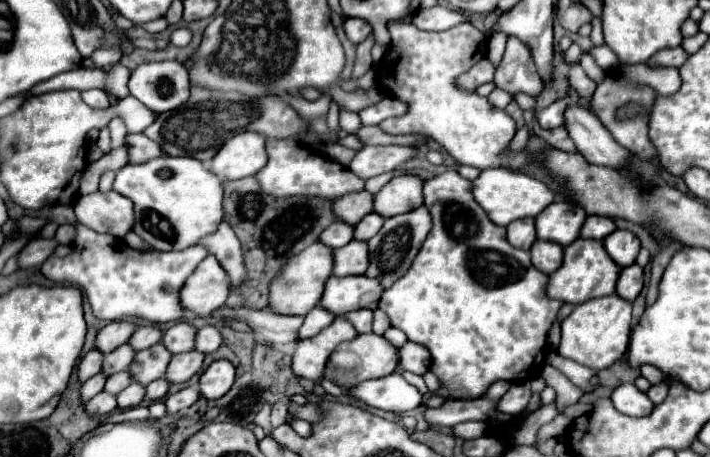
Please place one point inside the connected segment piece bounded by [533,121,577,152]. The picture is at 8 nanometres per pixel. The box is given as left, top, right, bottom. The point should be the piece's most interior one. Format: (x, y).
(558, 137)

